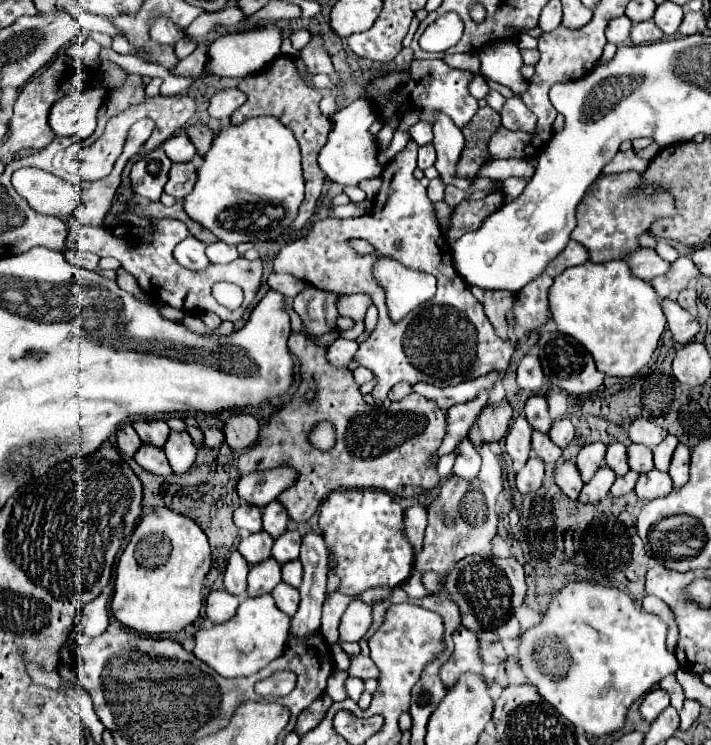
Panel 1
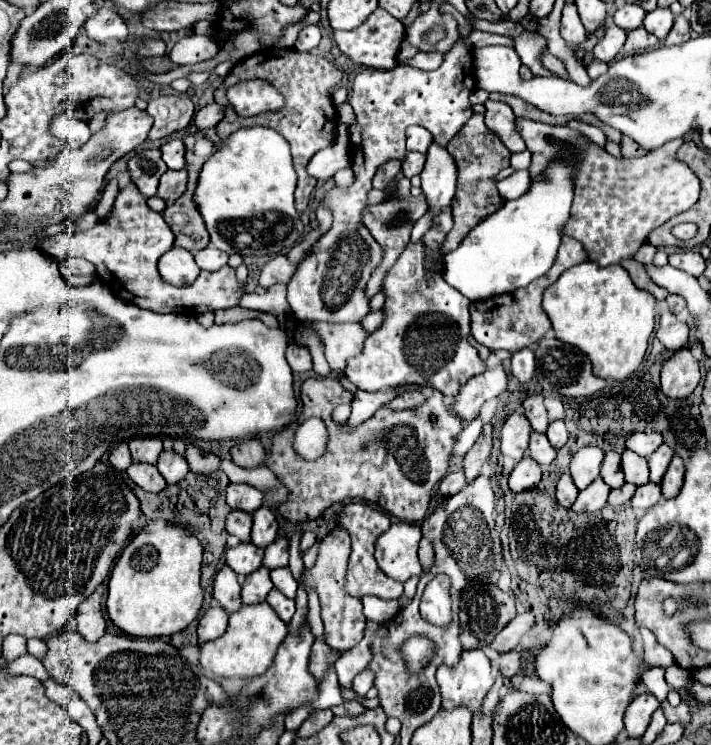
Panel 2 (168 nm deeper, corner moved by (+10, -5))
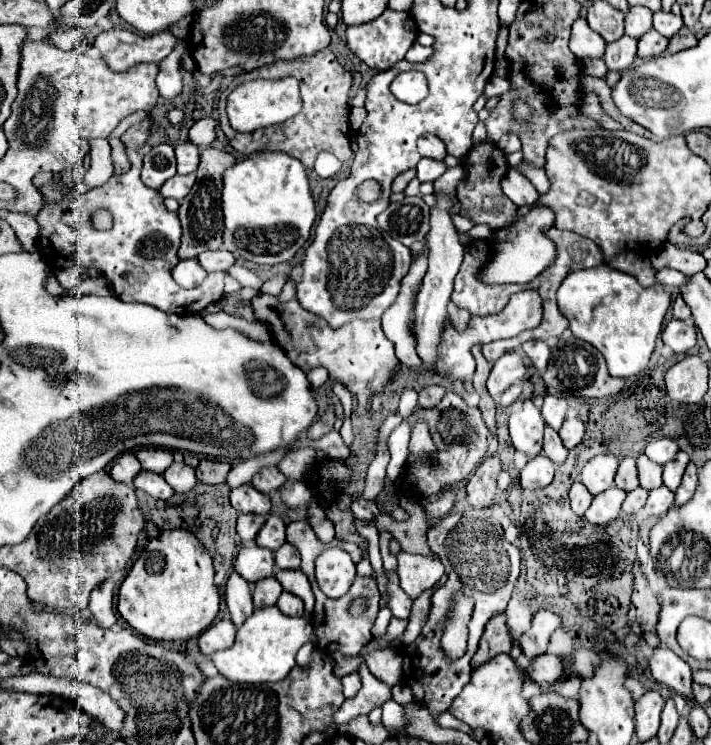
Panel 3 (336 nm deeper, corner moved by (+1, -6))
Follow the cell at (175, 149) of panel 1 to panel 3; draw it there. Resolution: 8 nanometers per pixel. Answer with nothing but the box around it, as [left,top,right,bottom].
[175,142,199,174]

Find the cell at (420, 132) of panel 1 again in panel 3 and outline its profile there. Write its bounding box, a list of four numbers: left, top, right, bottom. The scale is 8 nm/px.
[417,134,445,160]

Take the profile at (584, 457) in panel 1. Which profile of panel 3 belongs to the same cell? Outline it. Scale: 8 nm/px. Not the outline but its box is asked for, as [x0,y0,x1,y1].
[581,454,619,494]

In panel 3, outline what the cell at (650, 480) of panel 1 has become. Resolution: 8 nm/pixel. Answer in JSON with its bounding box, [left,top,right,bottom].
[645,486,673,516]

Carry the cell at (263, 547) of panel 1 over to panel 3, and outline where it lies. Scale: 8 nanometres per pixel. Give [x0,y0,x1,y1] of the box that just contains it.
[235,546,275,582]

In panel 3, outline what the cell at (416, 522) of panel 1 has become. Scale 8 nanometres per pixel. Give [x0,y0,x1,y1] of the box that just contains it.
[399,552,445,598]

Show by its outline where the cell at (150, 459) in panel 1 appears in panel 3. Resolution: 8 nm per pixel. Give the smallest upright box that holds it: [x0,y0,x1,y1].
[135,470,175,500]

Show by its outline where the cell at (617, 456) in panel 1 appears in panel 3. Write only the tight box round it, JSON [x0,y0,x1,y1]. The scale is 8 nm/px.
[615,456,639,492]

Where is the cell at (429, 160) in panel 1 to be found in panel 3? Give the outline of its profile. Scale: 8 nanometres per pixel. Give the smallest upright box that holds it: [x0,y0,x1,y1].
[417,158,445,182]

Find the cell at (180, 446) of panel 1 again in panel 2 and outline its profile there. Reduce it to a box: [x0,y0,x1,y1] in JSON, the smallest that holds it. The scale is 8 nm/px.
[156,451,190,483]

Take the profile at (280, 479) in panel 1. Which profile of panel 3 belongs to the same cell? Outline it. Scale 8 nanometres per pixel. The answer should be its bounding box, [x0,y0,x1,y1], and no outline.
[231,484,271,516]

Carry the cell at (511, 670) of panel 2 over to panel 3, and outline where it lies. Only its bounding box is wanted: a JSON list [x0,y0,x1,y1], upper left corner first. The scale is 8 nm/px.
[525,654,563,684]

